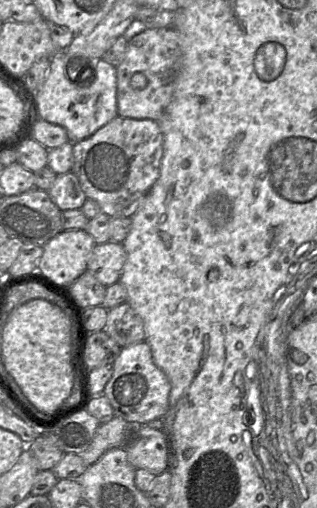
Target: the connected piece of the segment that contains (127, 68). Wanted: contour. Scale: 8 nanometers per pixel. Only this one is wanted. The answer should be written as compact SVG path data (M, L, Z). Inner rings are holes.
M172 26L146 29L129 40L124 58L116 67L118 116L158 121L171 102L180 60L179 37ZM136 73L142 73L147 78L144 89L134 90L131 87L131 78Z

